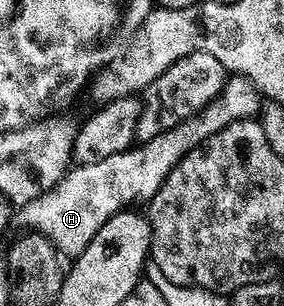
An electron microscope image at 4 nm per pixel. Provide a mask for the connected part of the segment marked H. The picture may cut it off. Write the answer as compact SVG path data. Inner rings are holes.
M231 77L221 94L200 113L163 129L154 138L145 139L141 143L143 146L135 144L129 150L116 152L116 156L104 156L98 162L84 162L67 170L58 185L21 207L22 222L26 225L23 227L48 236L59 251L81 253L92 236L96 236L98 229L113 214L138 204L134 202L149 203L156 196L160 184L164 184L168 172L180 164L189 150L236 120L254 118L259 110L258 89L246 78Z

